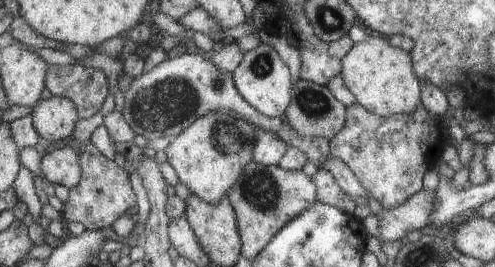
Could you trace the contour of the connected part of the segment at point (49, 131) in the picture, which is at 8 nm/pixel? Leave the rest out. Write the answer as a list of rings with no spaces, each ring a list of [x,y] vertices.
[[[53,96],[34,106],[33,125],[40,138],[48,143],[70,138],[78,121],[74,103],[66,97]]]

